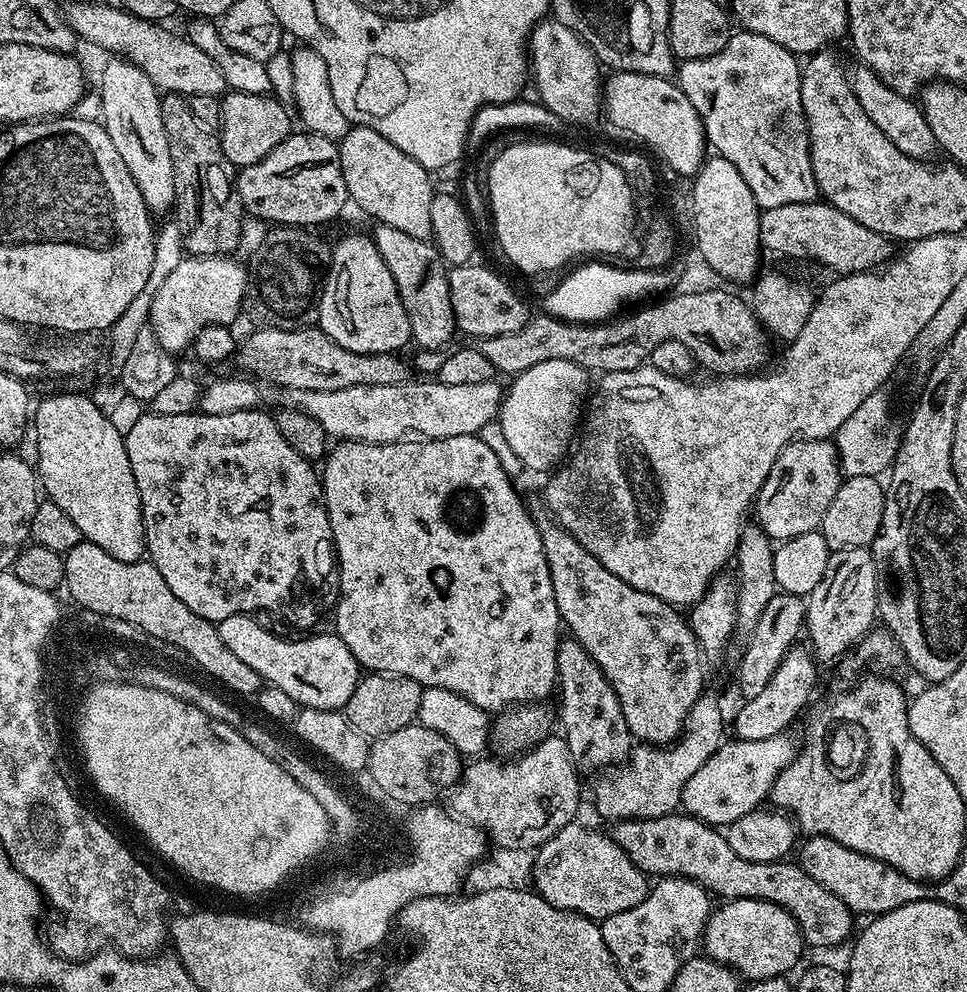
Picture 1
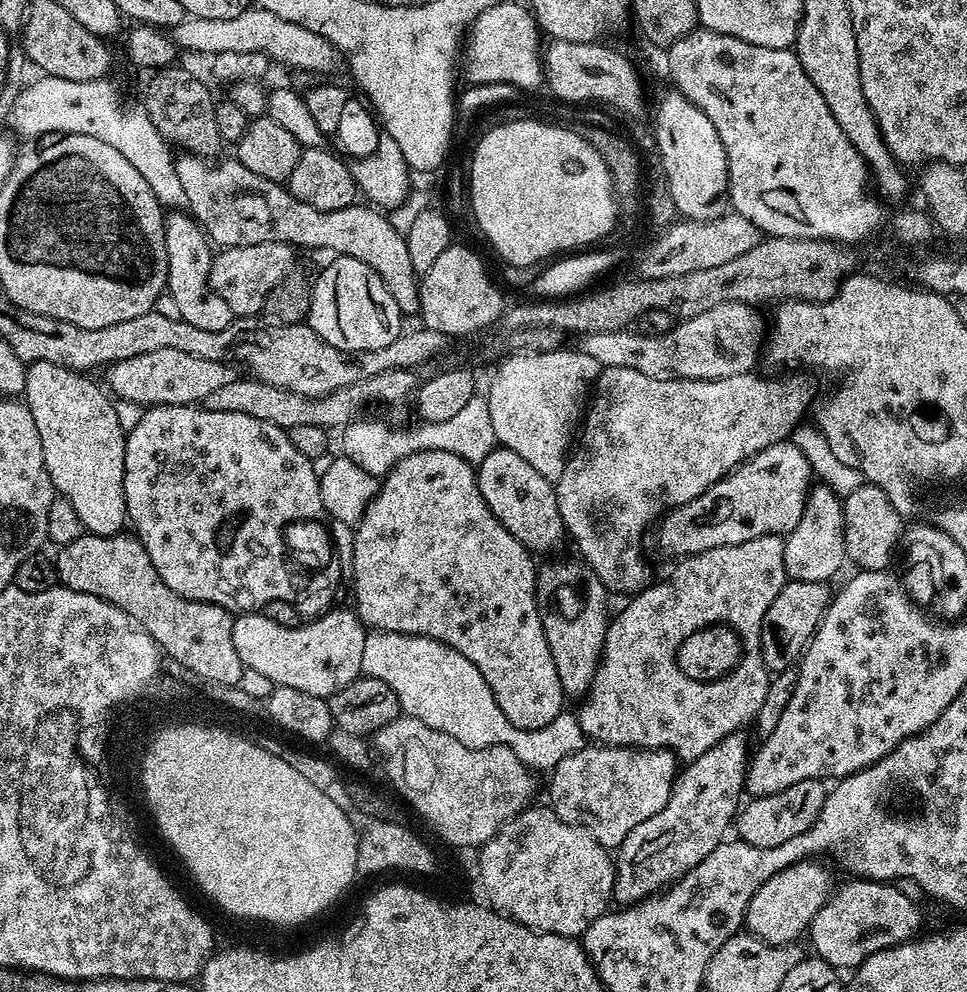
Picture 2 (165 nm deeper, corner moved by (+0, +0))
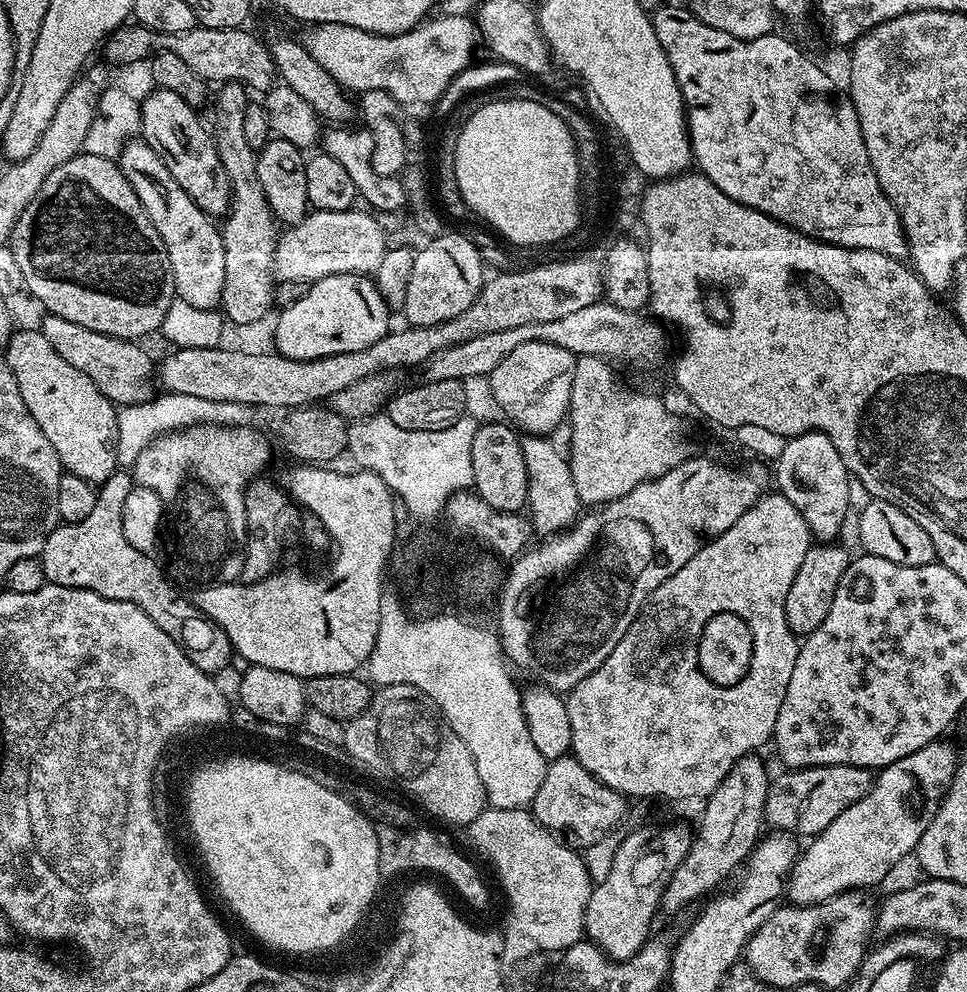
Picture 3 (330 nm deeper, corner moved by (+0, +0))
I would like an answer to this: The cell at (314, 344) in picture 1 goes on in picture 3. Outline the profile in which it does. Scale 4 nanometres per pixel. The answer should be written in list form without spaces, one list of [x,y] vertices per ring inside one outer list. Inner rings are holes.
[[[45,315],[38,329],[54,346],[55,352],[70,362],[74,370],[86,374],[102,394],[117,406],[129,404],[145,404],[153,399],[154,388],[154,360],[148,357],[148,352],[139,343],[130,340],[119,340],[117,336],[107,336],[101,332],[86,330],[86,326],[78,326],[78,322],[66,322],[61,316]]]

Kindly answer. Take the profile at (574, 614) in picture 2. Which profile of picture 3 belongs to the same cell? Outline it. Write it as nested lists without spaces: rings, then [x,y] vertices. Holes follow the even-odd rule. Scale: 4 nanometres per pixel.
[[[525,435],[521,439],[522,458],[526,458],[526,474],[528,475],[527,511],[530,513],[530,524],[547,538],[565,531],[576,523],[582,512],[582,505],[578,498],[578,490],[574,486],[574,474],[570,474],[568,457],[559,452],[551,444],[548,436]]]

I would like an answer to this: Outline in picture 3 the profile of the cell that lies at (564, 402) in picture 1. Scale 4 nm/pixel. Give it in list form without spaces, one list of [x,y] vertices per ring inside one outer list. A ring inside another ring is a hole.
[[[526,342],[518,346],[518,350],[510,350],[510,354],[506,354],[506,358],[502,358],[498,366],[494,366],[491,376],[487,379],[493,388],[495,401],[502,406],[507,419],[517,429],[525,428],[525,433],[534,436],[548,436],[560,423],[565,423],[575,365],[576,357],[570,350],[562,350],[562,346],[554,346],[550,342]]]

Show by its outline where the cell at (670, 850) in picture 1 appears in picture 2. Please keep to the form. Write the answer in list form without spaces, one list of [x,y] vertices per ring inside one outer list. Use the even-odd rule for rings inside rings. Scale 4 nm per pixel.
[[[848,878],[844,885],[837,887],[828,901],[814,914],[812,924],[808,927],[807,939],[812,939],[811,951],[826,961],[831,968],[837,970],[855,970],[859,968],[870,954],[878,954],[878,950],[886,950],[890,946],[898,946],[907,940],[914,940],[921,935],[920,908],[906,893],[892,882],[883,880],[866,880],[863,878]]]

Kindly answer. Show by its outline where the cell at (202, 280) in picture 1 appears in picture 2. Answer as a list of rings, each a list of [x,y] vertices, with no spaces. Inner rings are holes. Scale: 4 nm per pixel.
[[[274,242],[258,246],[225,248],[215,253],[208,285],[230,306],[233,317],[259,317],[263,313],[264,303],[268,301],[268,295],[279,284],[284,283],[286,277],[293,271],[292,255],[294,255],[292,245]]]

